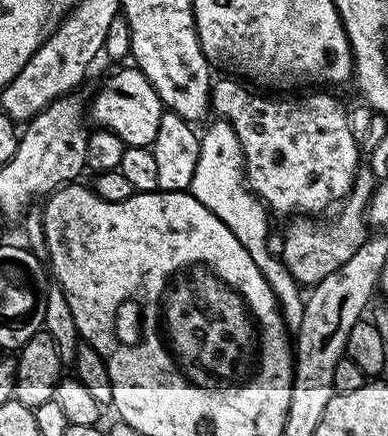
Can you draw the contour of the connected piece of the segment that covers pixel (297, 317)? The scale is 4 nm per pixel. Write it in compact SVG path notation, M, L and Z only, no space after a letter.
M217 118L214 121L206 132L200 133L199 162L195 165L195 178L191 178L188 193L199 202L203 202L203 206L207 206L207 210L211 210L211 214L215 214L215 218L219 218L219 222L223 222L223 226L227 226L227 230L231 230L231 234L235 234L235 238L243 242L243 250L254 256L255 266L263 274L263 278L267 278L275 294L286 329L295 330L303 322L305 296L302 285L285 269L285 264L276 251L261 251L263 205L247 187L245 159L239 146L239 138L228 120Z

